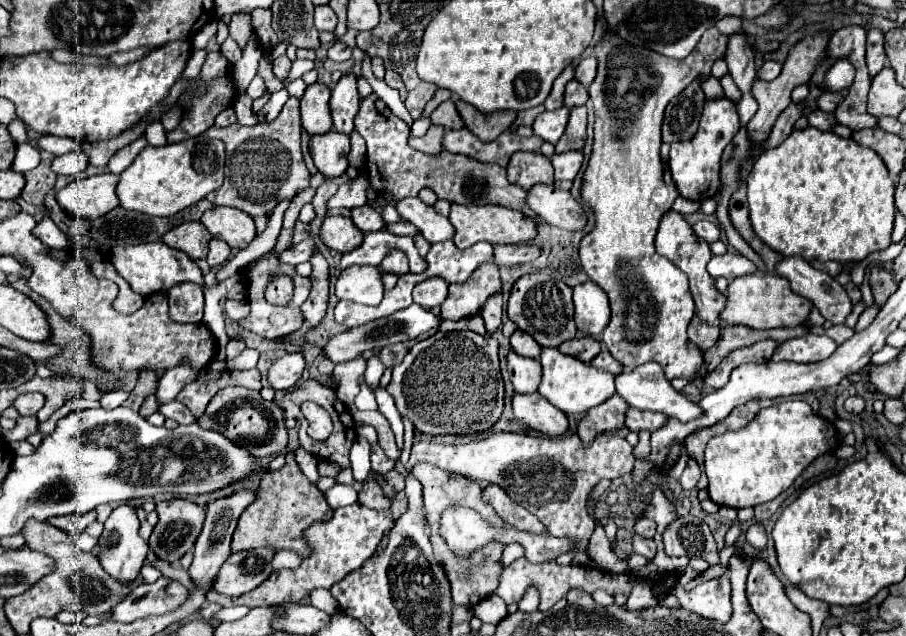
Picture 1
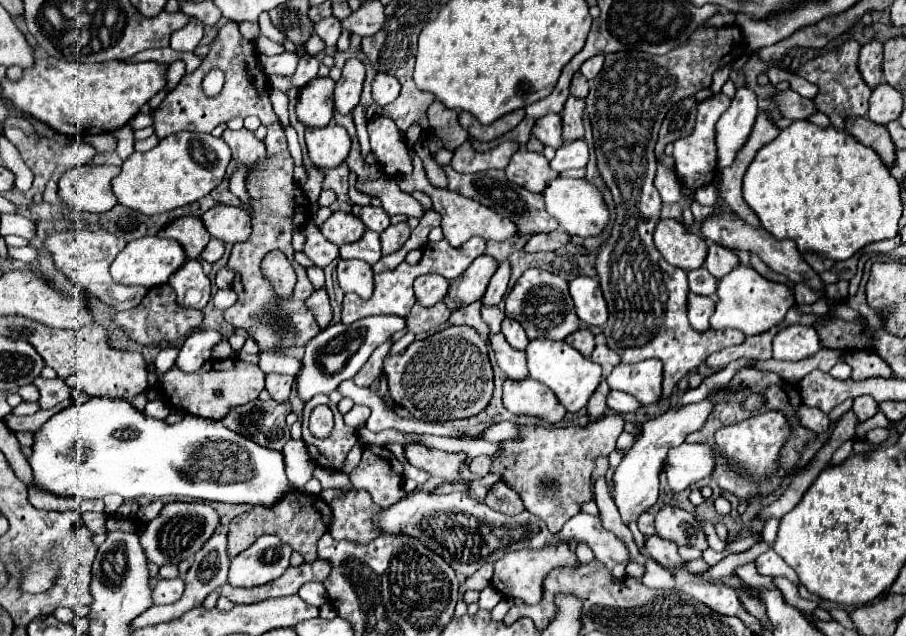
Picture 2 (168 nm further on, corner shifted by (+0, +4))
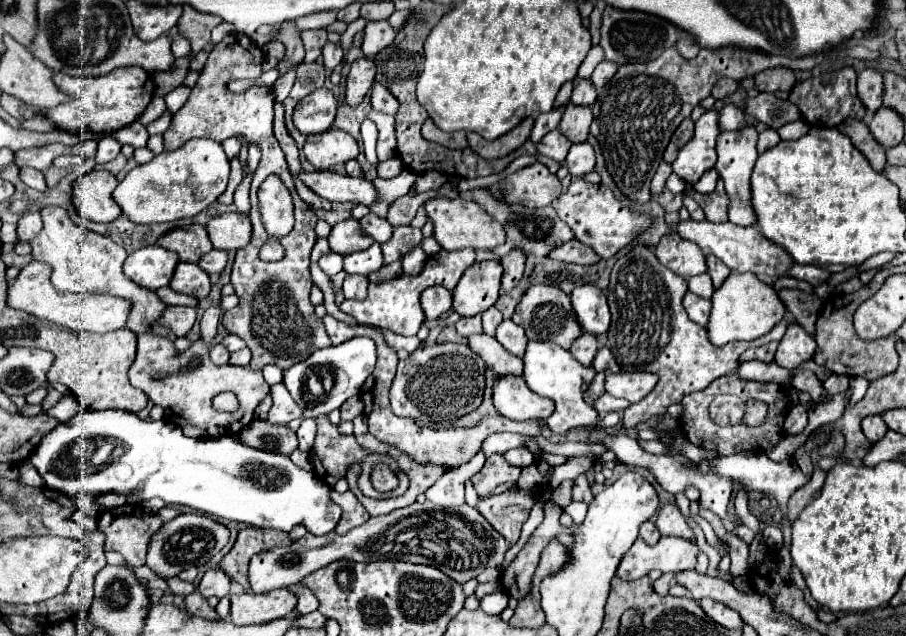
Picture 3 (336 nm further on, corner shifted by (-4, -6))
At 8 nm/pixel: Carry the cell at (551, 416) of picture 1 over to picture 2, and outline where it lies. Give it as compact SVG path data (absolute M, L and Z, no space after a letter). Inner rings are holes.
M507 378L503 384L503 406L513 414L539 416L549 422L559 422L565 416L565 408L555 394L531 378L519 382Z

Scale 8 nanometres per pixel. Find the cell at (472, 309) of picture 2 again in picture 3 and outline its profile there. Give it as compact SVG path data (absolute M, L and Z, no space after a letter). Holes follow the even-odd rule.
M471 316L471 318L459 318L459 322L455 324L457 332L465 338L473 336L473 334L483 334L483 326L481 326L481 316Z

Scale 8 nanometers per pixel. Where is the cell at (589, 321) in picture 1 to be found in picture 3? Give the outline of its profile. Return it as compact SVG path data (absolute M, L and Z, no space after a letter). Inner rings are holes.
M591 284L577 286L571 292L571 304L585 332L597 336L609 330L611 312L607 306L607 296L597 286L591 286Z

